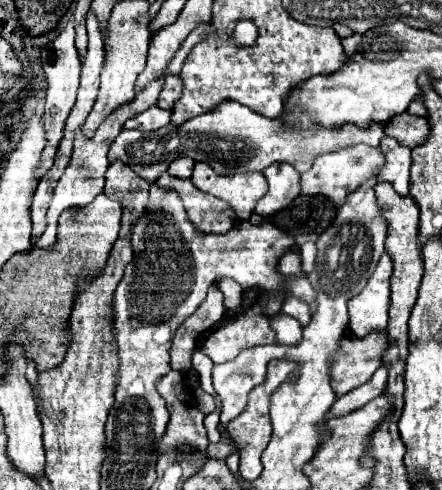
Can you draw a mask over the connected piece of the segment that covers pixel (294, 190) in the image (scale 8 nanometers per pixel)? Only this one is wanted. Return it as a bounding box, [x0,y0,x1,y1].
[256,162,300,216]

